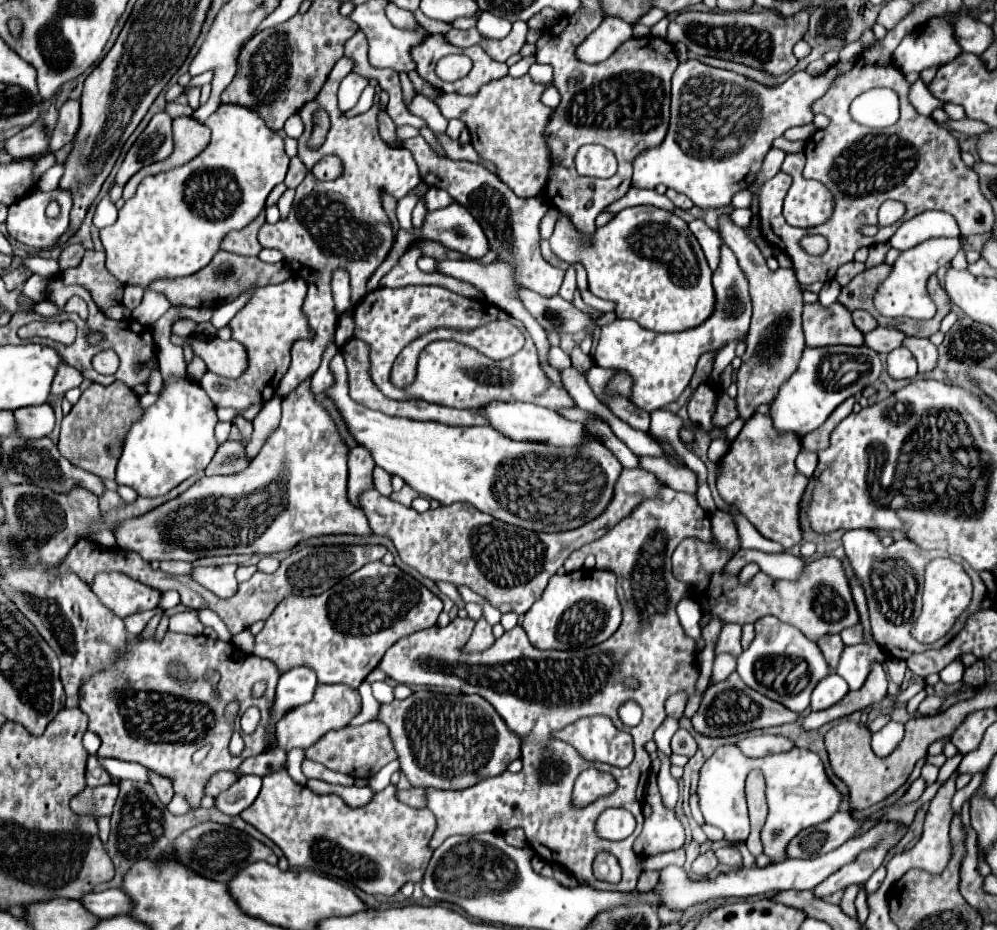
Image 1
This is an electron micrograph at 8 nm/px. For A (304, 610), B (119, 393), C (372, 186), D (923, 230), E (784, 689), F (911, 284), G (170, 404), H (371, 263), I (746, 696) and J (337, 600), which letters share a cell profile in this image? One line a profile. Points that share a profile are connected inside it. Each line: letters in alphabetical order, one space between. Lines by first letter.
A J
B
C H
D
E
F
G
I

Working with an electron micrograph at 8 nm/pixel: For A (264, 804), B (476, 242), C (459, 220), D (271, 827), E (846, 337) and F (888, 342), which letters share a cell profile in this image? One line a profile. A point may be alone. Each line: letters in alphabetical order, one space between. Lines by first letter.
A D
B C
E
F

